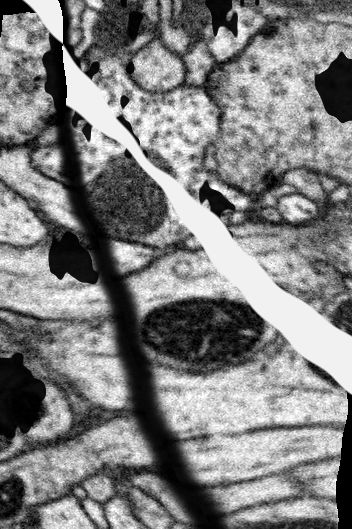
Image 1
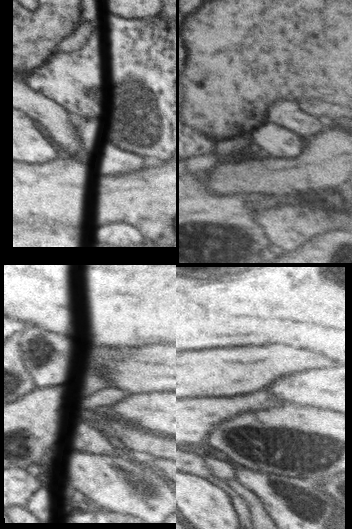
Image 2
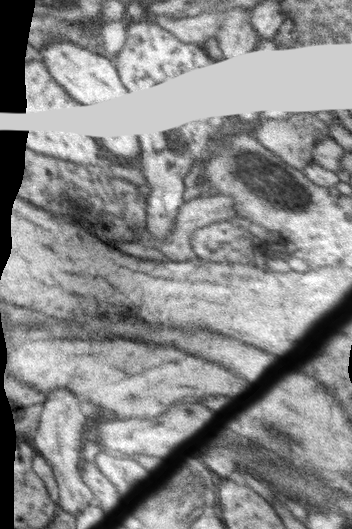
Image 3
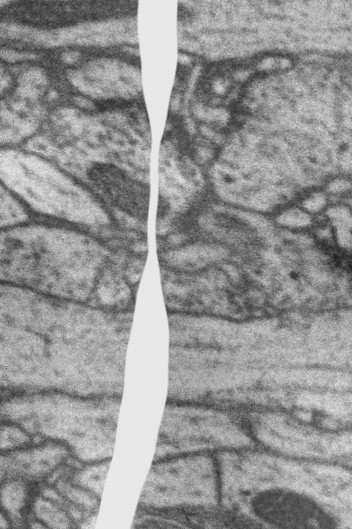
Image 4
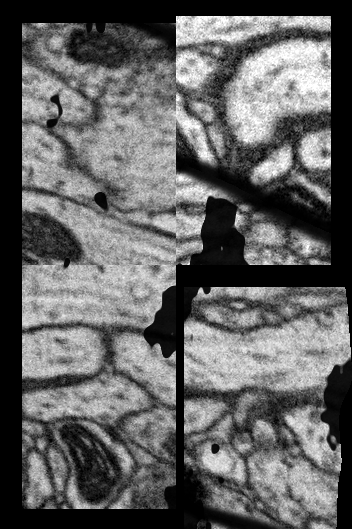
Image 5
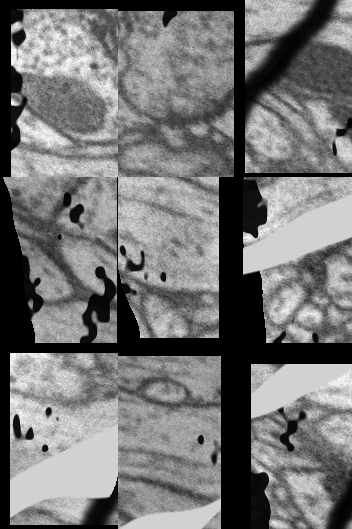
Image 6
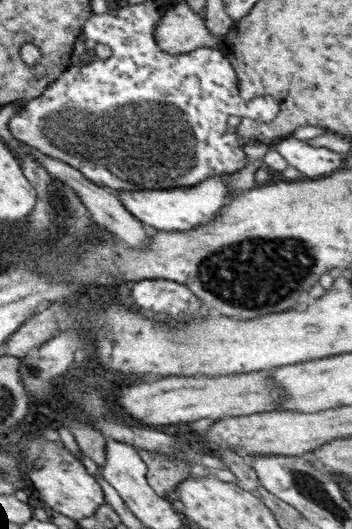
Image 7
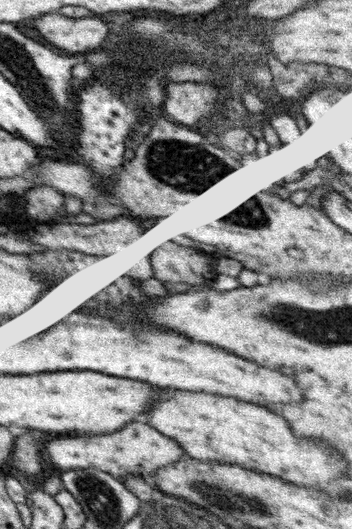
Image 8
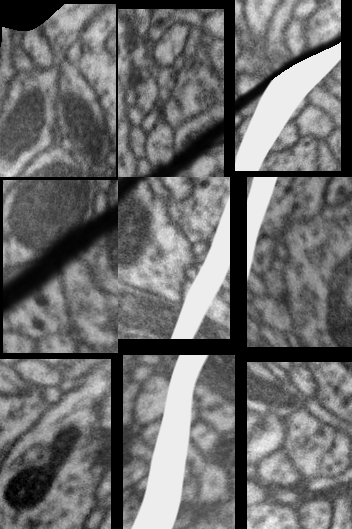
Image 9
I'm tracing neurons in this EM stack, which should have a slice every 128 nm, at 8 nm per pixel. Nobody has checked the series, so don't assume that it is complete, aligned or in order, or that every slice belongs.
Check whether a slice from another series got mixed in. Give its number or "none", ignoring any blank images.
9

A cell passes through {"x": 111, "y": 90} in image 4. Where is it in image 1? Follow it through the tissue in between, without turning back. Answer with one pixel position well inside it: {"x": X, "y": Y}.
{"x": 154, "y": 67}

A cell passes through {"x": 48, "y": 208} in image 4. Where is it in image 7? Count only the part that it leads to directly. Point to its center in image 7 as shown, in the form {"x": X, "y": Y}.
{"x": 182, "y": 209}

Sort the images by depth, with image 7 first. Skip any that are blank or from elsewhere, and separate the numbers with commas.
7, 1, 2, 6, 4, 3, 8, 5

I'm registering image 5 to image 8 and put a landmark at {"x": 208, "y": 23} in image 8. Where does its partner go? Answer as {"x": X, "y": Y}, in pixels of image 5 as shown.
{"x": 196, "y": 328}

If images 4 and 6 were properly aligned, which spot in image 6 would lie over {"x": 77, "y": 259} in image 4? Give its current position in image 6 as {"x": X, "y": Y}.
{"x": 16, "y": 170}

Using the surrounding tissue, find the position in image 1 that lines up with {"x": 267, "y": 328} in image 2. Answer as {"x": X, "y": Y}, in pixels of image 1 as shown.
{"x": 258, "y": 414}

